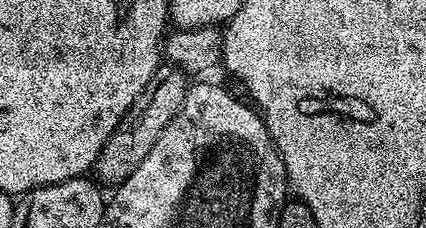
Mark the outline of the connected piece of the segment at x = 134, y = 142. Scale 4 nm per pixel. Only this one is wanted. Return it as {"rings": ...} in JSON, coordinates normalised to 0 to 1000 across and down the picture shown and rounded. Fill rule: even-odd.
{"rings":[[[380,285],[366,307],[362,338],[352,338],[352,373],[343,373],[315,461],[305,461],[305,478],[284,513],[268,583],[230,671],[221,768],[237,807],[256,803],[256,825],[263,829],[279,820],[296,794],[296,776],[305,776],[305,759],[315,759],[315,741],[324,741],[324,724],[333,724],[333,706],[343,706],[343,671],[362,654],[362,618],[380,601],[390,548],[399,548],[399,531],[427,478],[444,377],[444,333],[411,285]]]}

